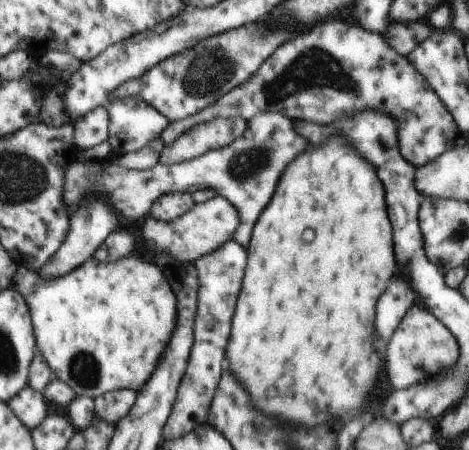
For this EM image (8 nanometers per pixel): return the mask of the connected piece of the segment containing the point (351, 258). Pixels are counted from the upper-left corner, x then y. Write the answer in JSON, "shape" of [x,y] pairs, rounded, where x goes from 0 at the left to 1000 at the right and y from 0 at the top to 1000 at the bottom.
{"shape":[[[704,302],[695,316],[665,333],[648,333],[610,369],[601,396],[593,404],[593,422],[567,467],[559,469],[529,547],[529,591],[520,604],[516,644],[507,658],[507,707],[499,707],[499,751],[490,751],[490,822],[507,836],[512,849],[533,871],[537,893],[567,920],[593,929],[597,938],[640,942],[640,947],[674,947],[695,938],[708,924],[772,924],[774,936],[793,933],[787,902],[802,871],[793,871],[802,853],[802,836],[810,827],[814,796],[797,787],[789,760],[793,724],[797,724],[797,671],[823,644],[823,622],[836,613],[844,596],[840,582],[840,551],[836,551],[836,502],[823,480],[823,444],[819,444],[819,413],[802,391],[802,378],[780,360],[759,329],[729,302]]]}

